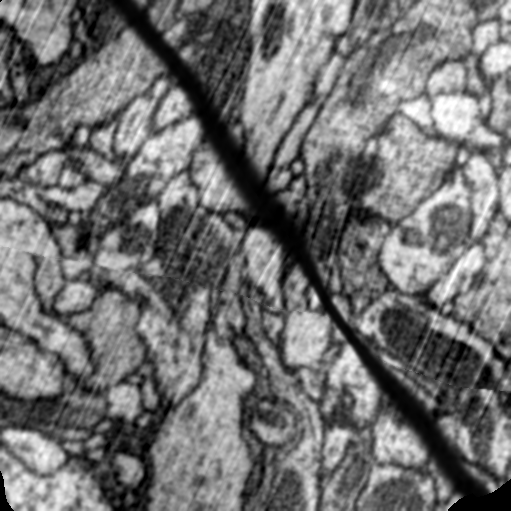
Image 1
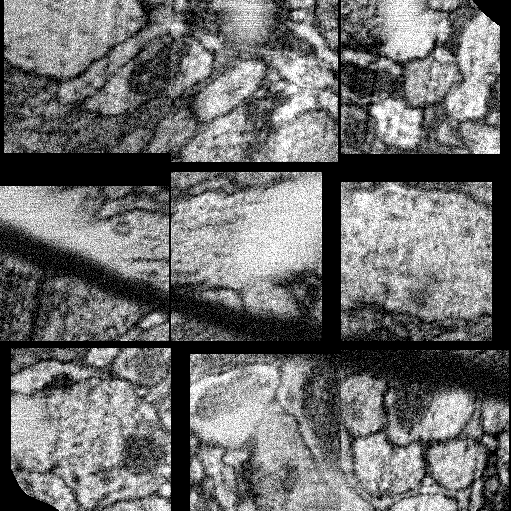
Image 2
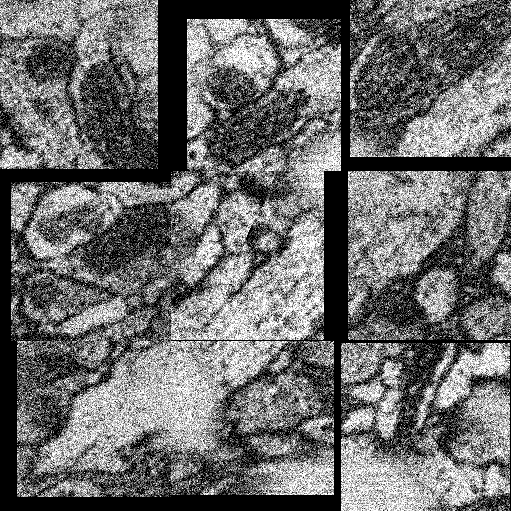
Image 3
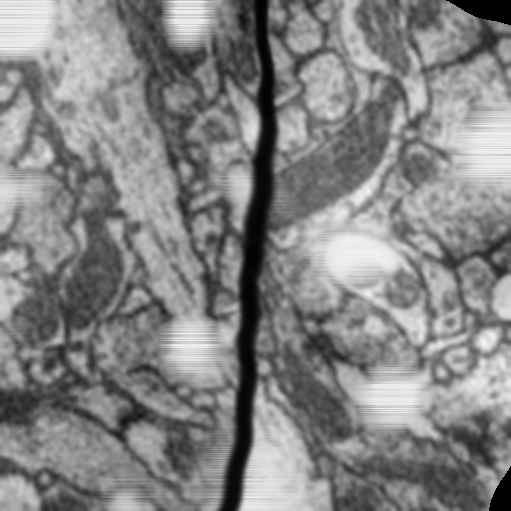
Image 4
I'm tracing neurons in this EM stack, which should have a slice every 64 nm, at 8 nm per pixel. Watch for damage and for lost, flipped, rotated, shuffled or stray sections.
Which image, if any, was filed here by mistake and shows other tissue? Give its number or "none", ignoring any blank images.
none

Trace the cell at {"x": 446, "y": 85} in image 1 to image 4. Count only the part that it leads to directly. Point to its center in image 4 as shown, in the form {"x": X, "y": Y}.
{"x": 510, "y": 387}

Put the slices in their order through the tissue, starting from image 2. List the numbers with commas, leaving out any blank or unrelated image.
2, 3, 4, 1

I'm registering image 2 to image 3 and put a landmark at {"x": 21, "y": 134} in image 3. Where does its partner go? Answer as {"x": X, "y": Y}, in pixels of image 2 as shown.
{"x": 256, "y": 471}

